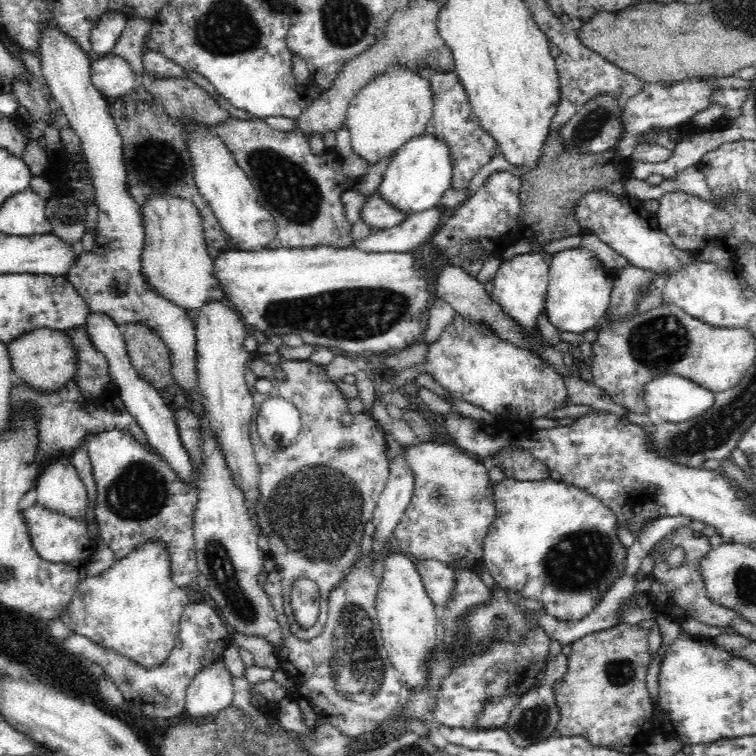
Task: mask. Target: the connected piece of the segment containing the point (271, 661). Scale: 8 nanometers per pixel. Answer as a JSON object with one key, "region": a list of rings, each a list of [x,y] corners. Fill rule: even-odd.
{"region":[[[232,632],[232,646],[247,649],[254,658],[254,665],[260,668],[279,669],[282,653],[270,643],[264,641],[264,637],[250,637],[240,633]]]}

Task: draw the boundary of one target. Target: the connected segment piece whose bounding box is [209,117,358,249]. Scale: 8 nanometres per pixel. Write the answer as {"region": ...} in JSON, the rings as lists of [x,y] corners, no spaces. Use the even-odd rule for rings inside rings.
{"region":[[[234,117],[223,123],[209,125],[209,128],[212,128],[213,132],[222,138],[226,149],[234,154],[238,167],[250,178],[251,184],[256,189],[258,201],[278,223],[278,232],[274,240],[270,240],[267,248],[352,247],[353,240],[348,236],[352,223],[346,222],[344,218],[344,206],[340,202],[340,194],[356,188],[358,178],[346,179],[342,175],[345,157],[334,148],[326,148],[322,156],[314,156],[308,148],[308,140],[302,134],[298,134],[297,130],[278,131],[267,125],[265,119],[241,120]]]}

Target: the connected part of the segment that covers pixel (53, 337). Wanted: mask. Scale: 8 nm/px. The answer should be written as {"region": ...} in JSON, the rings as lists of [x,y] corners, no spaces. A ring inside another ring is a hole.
{"region":[[[36,328],[7,343],[7,351],[13,372],[17,374],[19,382],[23,382],[25,391],[30,393],[58,390],[77,374],[76,345],[64,329]]]}

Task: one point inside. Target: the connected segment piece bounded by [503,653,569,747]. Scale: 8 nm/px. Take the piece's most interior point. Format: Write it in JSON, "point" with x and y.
{"point":[534,720]}

